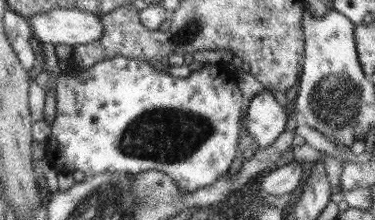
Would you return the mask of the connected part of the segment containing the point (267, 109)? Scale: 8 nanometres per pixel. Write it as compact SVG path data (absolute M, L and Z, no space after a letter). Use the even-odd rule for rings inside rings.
M263 89L249 103L246 120L252 140L260 150L266 150L274 144L276 138L286 131L289 112L280 105L272 91Z

